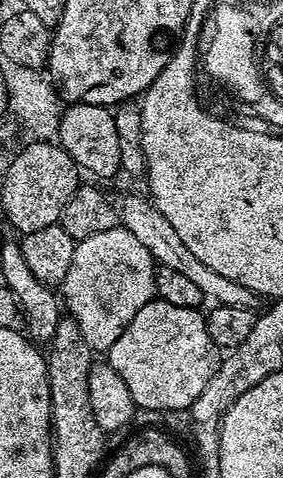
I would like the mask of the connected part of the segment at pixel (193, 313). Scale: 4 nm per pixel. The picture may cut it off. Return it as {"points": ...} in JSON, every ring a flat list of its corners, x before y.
{"points":[[155,297,116,337,108,352,108,362,124,377,135,408,185,412,218,372,220,349,208,337,206,317,201,310,168,305,168,301]]}

